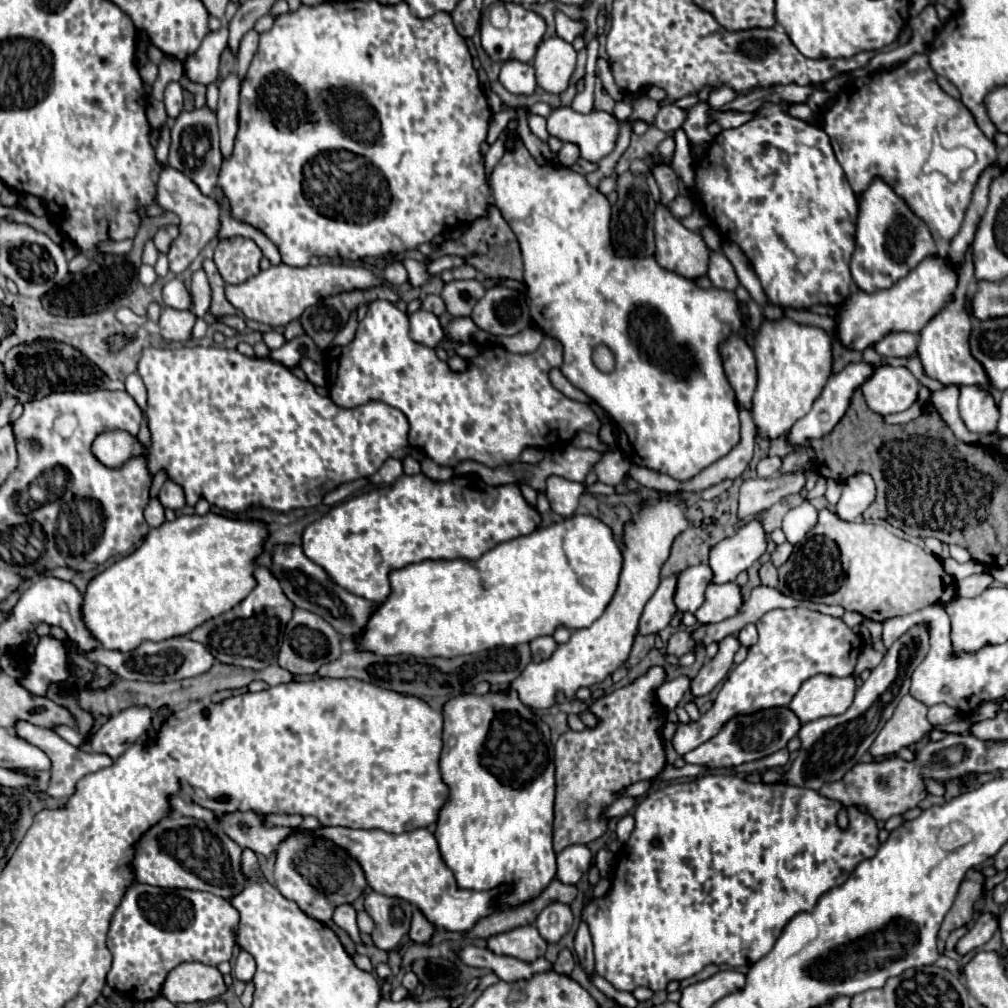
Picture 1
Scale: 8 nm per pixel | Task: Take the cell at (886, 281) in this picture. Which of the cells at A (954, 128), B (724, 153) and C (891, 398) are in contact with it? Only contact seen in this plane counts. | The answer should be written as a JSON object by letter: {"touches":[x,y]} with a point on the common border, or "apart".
{"A":{"touches":[905,202]},"B":{"touches":[854,242]},"C":"apart"}

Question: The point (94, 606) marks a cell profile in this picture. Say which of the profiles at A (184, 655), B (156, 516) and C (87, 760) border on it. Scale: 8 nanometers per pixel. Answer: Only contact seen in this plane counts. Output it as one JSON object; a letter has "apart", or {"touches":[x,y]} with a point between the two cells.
{"A":{"touches":[141,643]},"B":{"touches":[159,525]},"C":"apart"}

